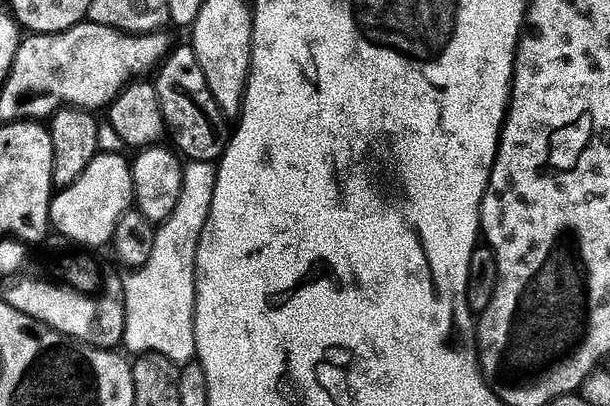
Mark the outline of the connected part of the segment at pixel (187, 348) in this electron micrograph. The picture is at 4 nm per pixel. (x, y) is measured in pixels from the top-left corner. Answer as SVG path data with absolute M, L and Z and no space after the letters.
M190 161L183 170L183 193L181 198L177 198L177 210L173 210L164 224L158 225L149 262L122 277L123 309L127 311L123 344L128 353L156 352L180 366L196 359L195 267L216 186L215 164Z

